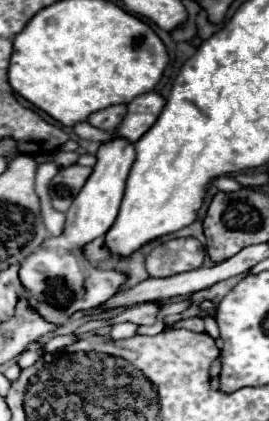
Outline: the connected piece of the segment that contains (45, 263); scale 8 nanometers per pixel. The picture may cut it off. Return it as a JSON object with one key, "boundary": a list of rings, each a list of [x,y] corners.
{"boundary":[[[119,138],[101,144],[93,174],[89,176],[79,196],[67,210],[63,232],[59,236],[47,238],[33,254],[29,254],[29,258],[21,262],[19,280],[21,286],[25,288],[25,300],[47,322],[63,326],[75,312],[99,308],[111,298],[113,292],[121,290],[121,286],[127,282],[125,272],[103,270],[91,260],[87,260],[83,256],[83,246],[93,242],[95,238],[103,238],[109,226],[113,226],[113,222],[117,220],[125,192],[125,182],[133,166],[133,160],[135,160],[133,144]]]}

